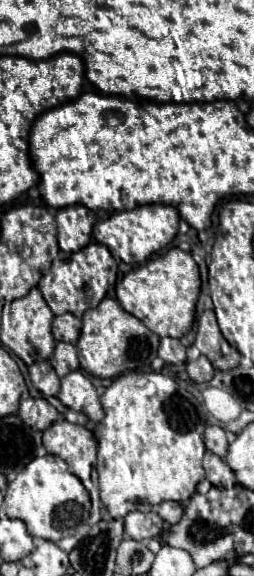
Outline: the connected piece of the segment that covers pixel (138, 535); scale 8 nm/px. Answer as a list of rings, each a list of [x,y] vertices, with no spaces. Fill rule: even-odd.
[[[131,511],[125,515],[125,533],[135,541],[145,541],[151,537],[159,537],[163,533],[165,521],[157,511]]]

